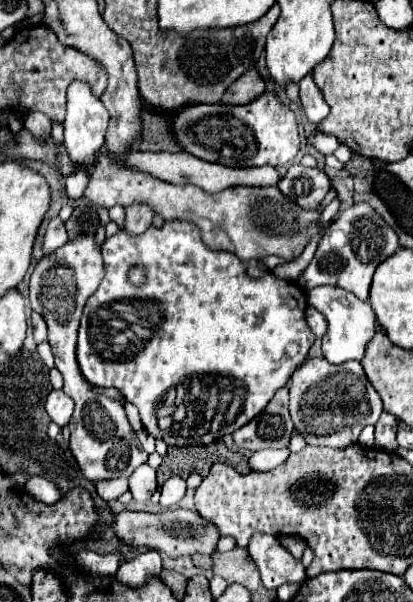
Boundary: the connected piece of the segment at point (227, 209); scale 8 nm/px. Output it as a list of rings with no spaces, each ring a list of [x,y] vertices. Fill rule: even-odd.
[[[109,159],[101,163],[91,173],[91,183],[85,189],[85,197],[101,207],[131,203],[147,203],[155,213],[161,213],[167,221],[191,219],[203,235],[203,241],[211,249],[223,249],[237,255],[241,261],[263,259],[267,255],[277,255],[285,261],[299,257],[305,245],[315,237],[323,225],[319,223],[319,211],[305,211],[295,201],[289,201],[275,185],[265,187],[229,187],[221,193],[205,193],[195,185],[171,185],[157,181],[149,173],[119,169],[111,165]]]

